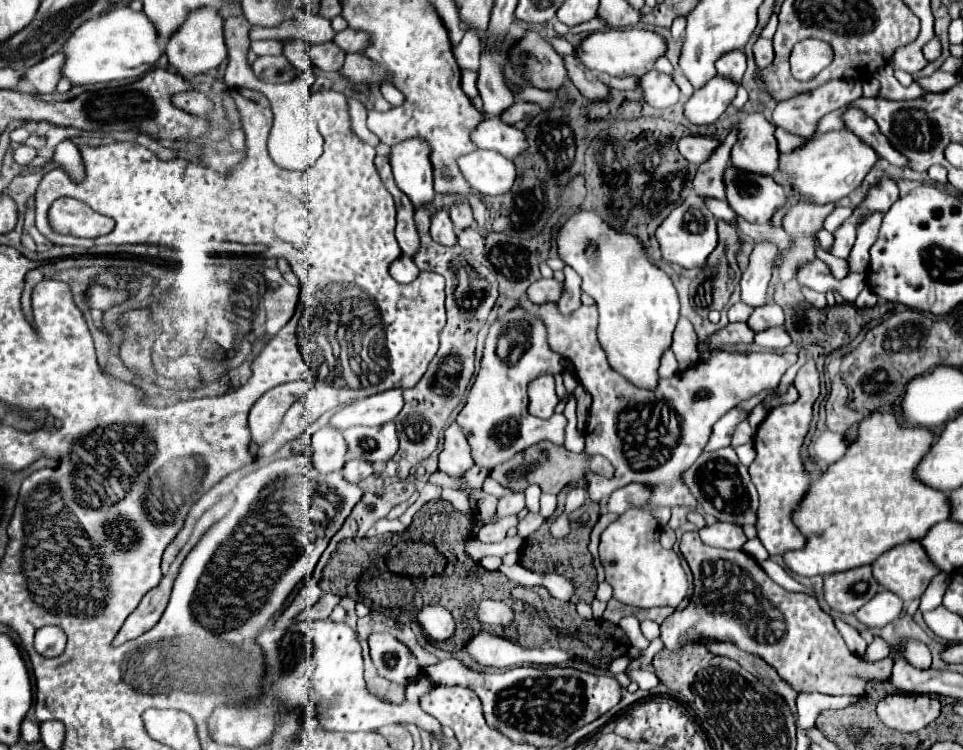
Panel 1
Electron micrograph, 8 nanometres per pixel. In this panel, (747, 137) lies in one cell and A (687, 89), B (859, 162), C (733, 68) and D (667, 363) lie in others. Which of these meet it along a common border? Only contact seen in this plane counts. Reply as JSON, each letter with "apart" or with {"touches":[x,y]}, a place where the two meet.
{"A":"apart","B":{"touches":[777,164]},"C":"apart","D":"apart"}

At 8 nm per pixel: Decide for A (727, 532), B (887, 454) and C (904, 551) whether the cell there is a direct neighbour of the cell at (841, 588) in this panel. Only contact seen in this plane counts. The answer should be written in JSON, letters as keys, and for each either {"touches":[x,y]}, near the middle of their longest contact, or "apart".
{"A":"apart","B":{"touches":[847,569]},"C":{"touches":[874,577]}}

